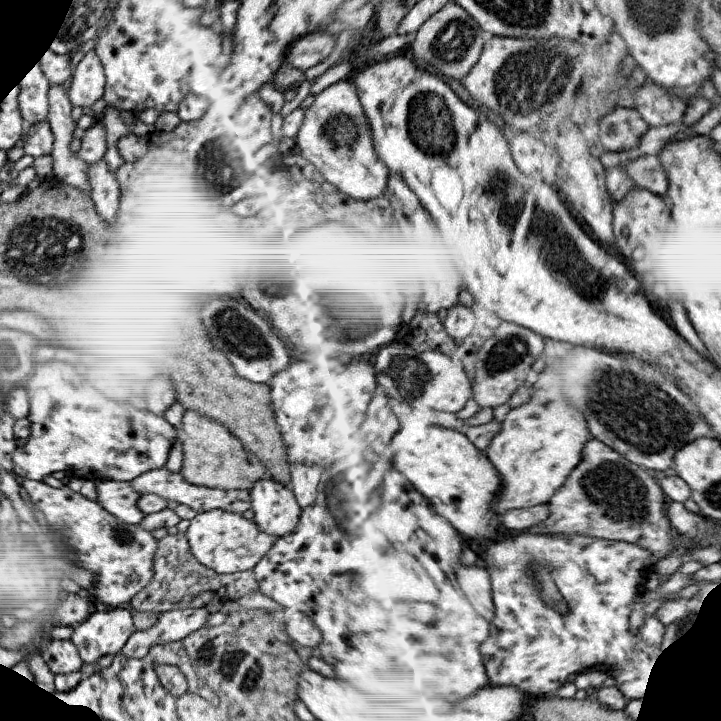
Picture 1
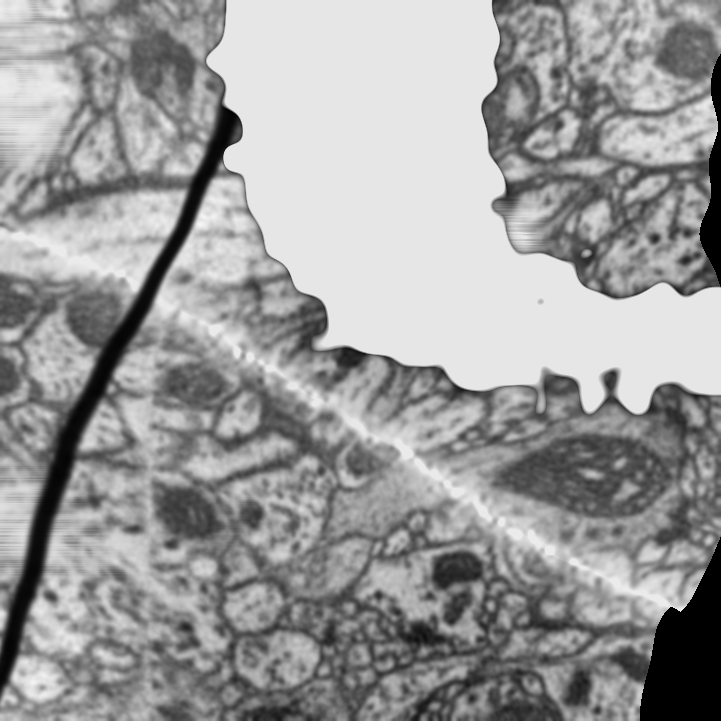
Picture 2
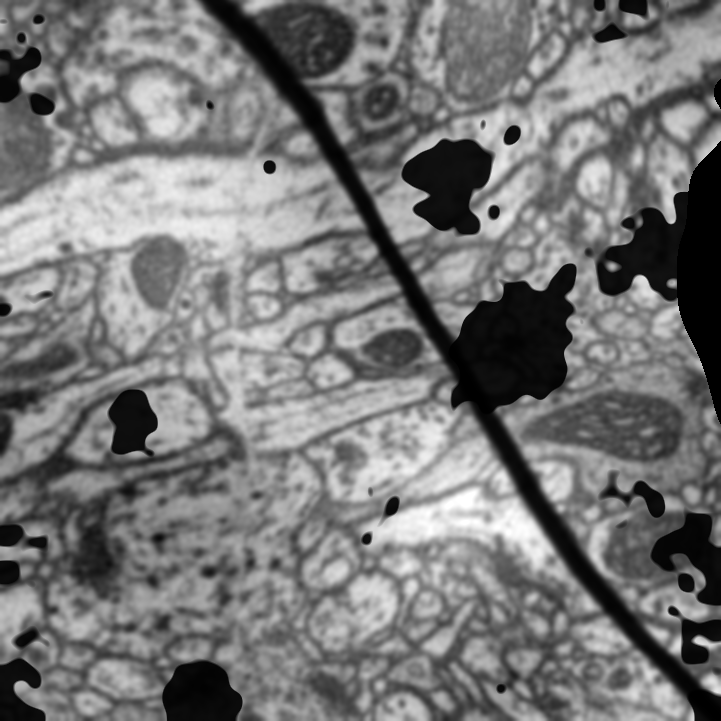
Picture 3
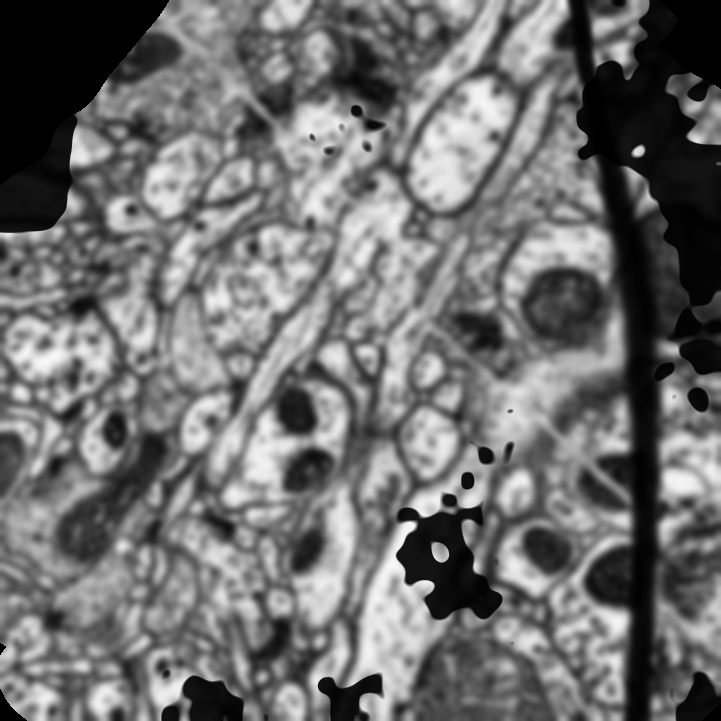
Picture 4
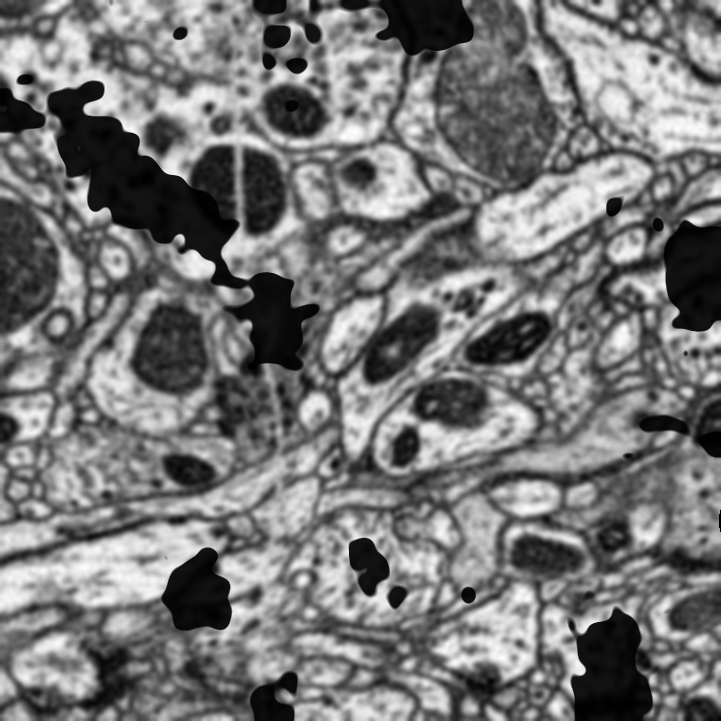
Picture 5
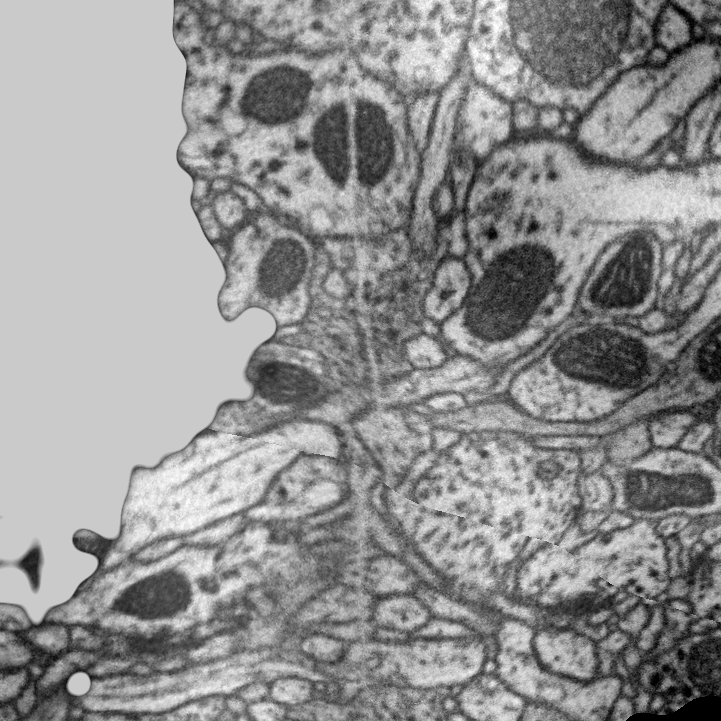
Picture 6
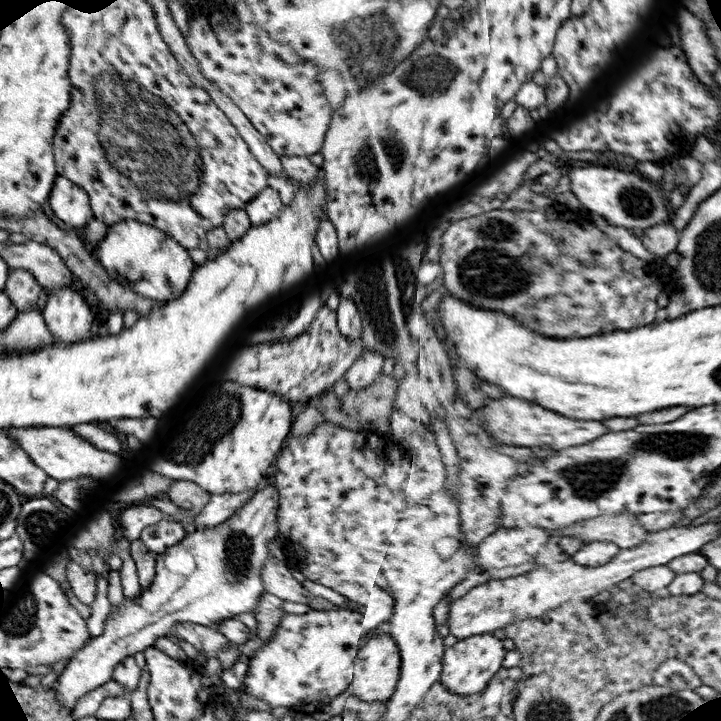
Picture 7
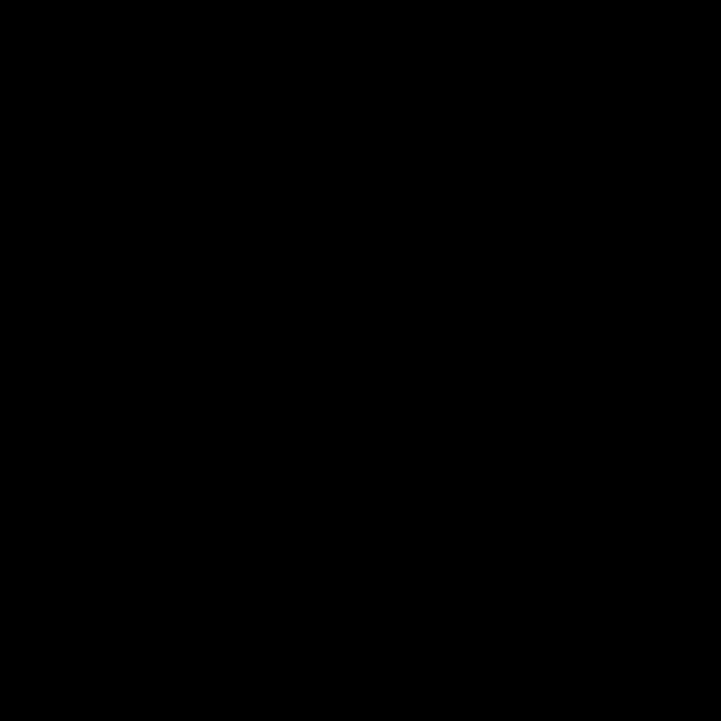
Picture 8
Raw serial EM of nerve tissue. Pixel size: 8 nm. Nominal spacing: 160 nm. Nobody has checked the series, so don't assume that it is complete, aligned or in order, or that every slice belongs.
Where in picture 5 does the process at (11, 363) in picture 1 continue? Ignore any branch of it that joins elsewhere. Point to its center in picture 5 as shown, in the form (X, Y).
(684, 612)

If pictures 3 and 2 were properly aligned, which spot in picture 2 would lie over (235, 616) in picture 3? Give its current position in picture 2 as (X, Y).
(146, 629)

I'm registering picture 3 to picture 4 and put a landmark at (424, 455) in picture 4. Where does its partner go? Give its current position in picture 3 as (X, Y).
(338, 252)

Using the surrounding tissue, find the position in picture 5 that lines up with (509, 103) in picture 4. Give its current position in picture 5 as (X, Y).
(88, 554)

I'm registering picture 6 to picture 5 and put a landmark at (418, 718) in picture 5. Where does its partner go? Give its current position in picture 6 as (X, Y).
(499, 653)

